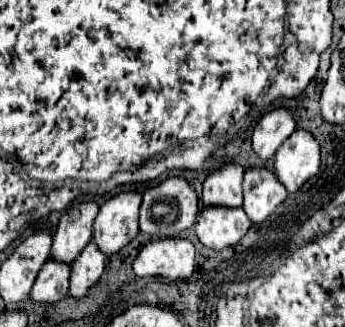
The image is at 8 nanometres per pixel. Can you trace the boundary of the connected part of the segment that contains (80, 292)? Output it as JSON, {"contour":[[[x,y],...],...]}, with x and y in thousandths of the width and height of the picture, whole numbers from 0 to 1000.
{"contour":[[[270,740],[235,771],[235,783],[206,813],[206,875],[200,899],[217,917],[235,917],[258,899],[258,887],[287,862],[304,826],[304,783],[281,765]]]}

